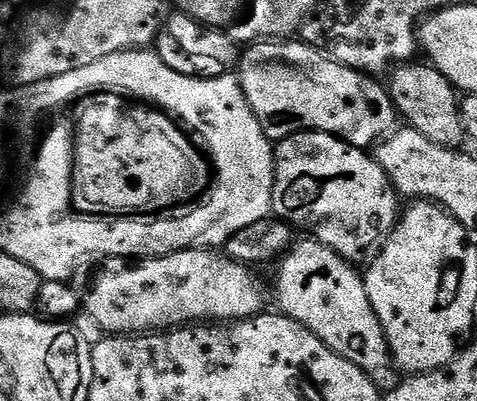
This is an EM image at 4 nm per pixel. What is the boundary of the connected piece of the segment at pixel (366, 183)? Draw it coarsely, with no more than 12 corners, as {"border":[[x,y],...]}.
{"border":[[325,132],[275,145],[272,216],[342,259],[402,211],[365,149]]}

